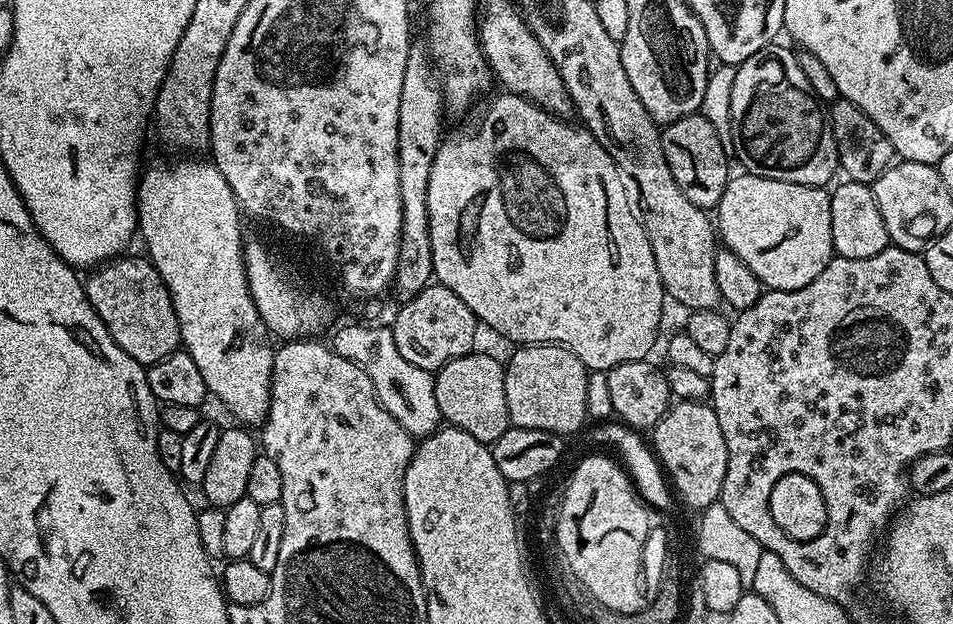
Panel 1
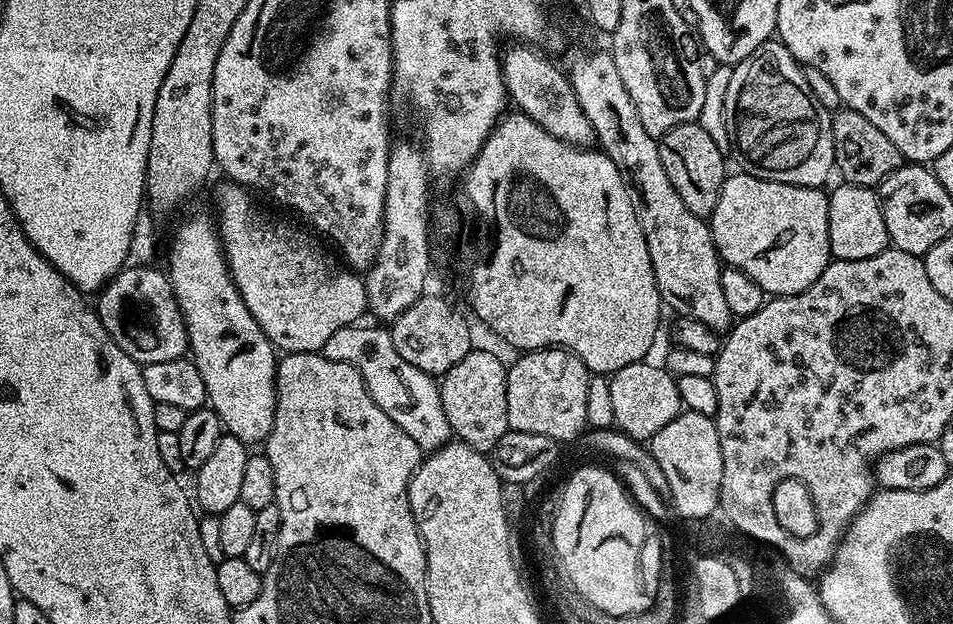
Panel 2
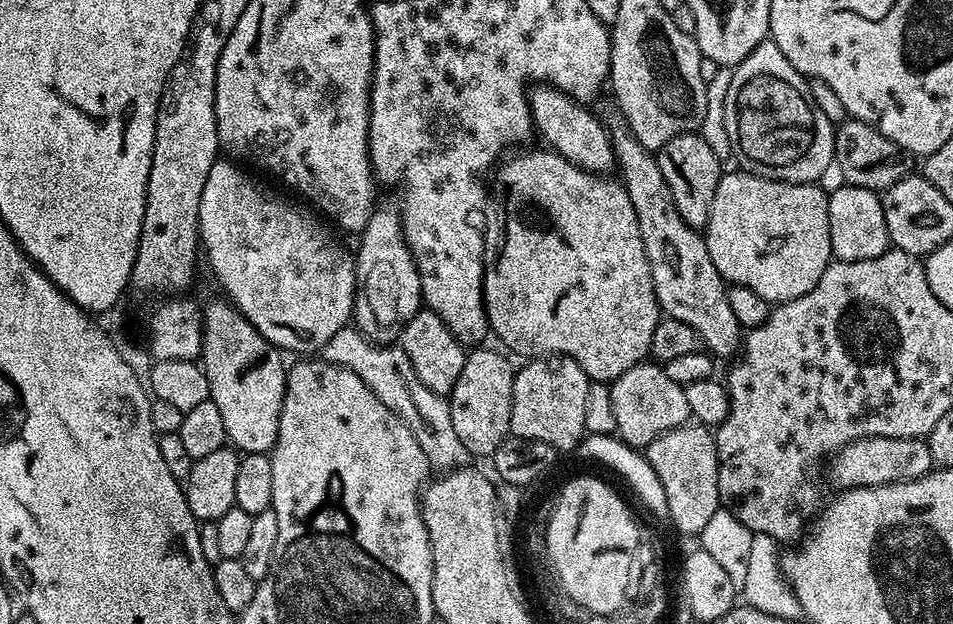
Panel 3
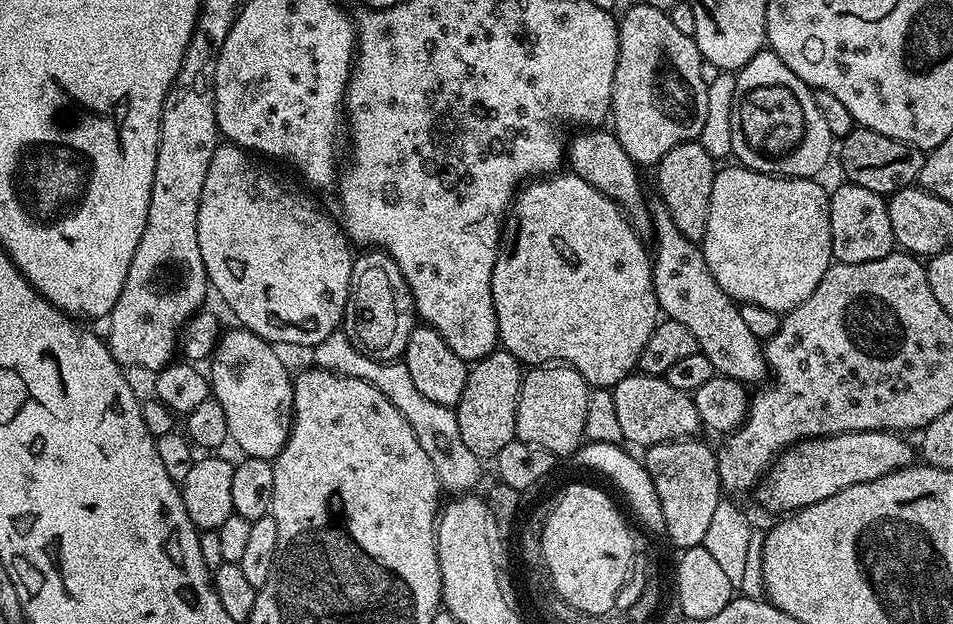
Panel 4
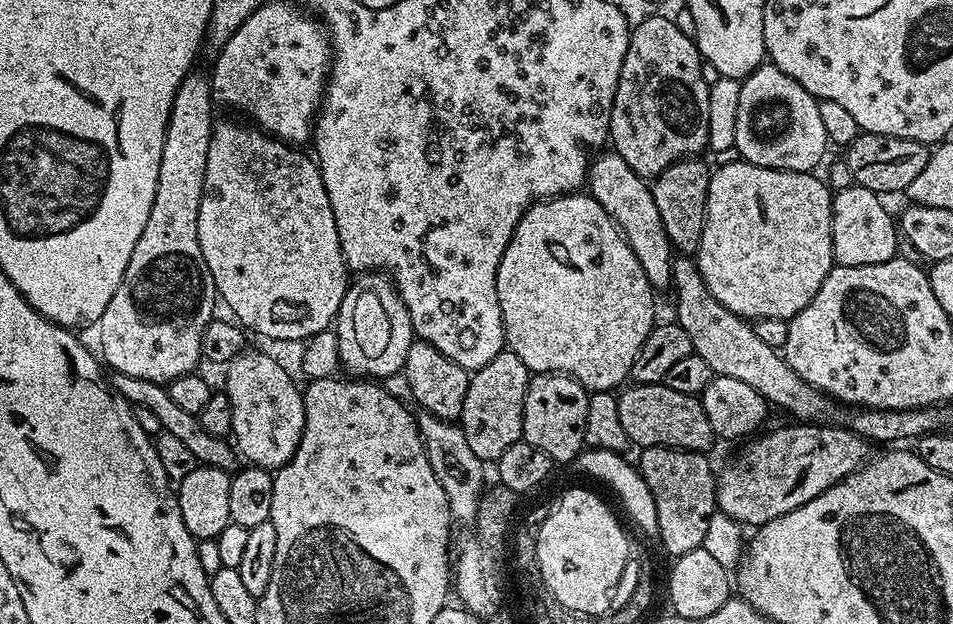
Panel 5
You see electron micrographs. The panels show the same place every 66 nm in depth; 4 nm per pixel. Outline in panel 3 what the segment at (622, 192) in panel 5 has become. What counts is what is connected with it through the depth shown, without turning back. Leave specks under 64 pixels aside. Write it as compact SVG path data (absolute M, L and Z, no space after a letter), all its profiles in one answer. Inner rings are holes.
M537 83L528 92L528 105L532 107L532 120L537 133L544 135L543 143L551 151L562 158L566 158L579 168L587 172L608 174L617 167L616 151L612 145L612 133L591 112L591 107L585 106L581 101L568 96L562 90L552 87L551 84Z

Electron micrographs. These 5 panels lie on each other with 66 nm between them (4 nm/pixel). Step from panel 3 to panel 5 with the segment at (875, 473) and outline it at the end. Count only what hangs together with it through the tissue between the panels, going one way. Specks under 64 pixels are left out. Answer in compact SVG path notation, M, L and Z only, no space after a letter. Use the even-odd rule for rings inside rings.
M816 422L793 425L793 428L776 428L773 432L757 435L741 456L734 457L724 469L719 469L716 507L739 525L765 524L810 502L810 498L818 498L818 494L831 484L845 480L869 459L869 441L849 427L820 428L824 426Z

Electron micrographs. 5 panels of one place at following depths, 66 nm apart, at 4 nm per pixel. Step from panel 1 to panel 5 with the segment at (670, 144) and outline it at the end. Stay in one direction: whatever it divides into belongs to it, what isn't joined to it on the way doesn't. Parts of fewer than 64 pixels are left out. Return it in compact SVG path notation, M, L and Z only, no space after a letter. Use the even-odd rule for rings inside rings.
M689 158L674 162L651 181L650 187L654 202L658 206L658 215L662 217L662 226L666 226L666 234L677 253L695 254L700 248L706 222L709 175L710 168L707 168L700 158Z

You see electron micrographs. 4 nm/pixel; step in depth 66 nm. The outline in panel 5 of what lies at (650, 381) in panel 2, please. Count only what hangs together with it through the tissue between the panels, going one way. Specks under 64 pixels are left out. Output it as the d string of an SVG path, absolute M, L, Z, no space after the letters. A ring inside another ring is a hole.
M662 382L658 384L633 383L631 387L625 387L616 396L616 401L618 402L618 414L622 417L622 426L626 429L629 441L633 445L640 444L641 449L684 448L688 452L707 453L709 451L708 447L714 443L714 437L710 430L710 421L706 418L706 410L702 410L697 397L690 394L678 394L678 390L670 390L670 386Z

